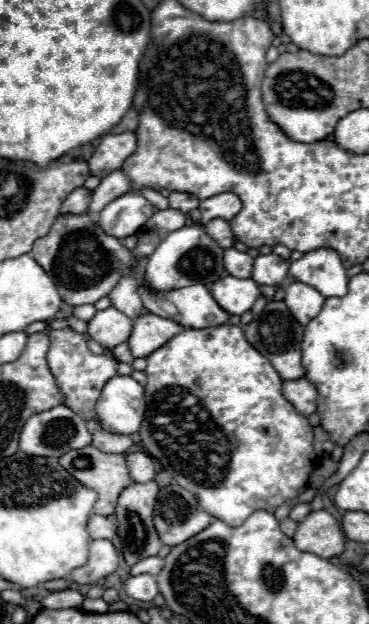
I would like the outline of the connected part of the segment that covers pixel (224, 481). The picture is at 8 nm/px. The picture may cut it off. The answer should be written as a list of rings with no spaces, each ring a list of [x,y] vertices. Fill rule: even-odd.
[[[222,324],[222,326],[214,326],[214,328],[186,328],[184,332],[180,332],[178,336],[174,336],[172,340],[168,340],[162,348],[154,350],[148,356],[148,366],[146,366],[146,376],[148,376],[148,384],[146,384],[146,402],[148,402],[148,410],[146,410],[146,418],[142,422],[140,428],[140,436],[142,436],[142,444],[148,450],[148,454],[152,458],[156,458],[164,470],[168,470],[174,480],[186,488],[188,492],[192,492],[198,498],[200,508],[204,508],[206,512],[210,512],[212,516],[220,518],[222,522],[230,524],[230,526],[240,526],[252,512],[256,510],[266,510],[266,512],[276,512],[276,508],[286,502],[292,500],[296,496],[300,496],[306,488],[308,488],[308,478],[312,474],[312,470],[318,464],[318,456],[314,452],[314,432],[312,426],[308,422],[306,416],[302,416],[282,394],[282,378],[280,374],[274,370],[274,366],[266,360],[266,356],[262,356],[254,346],[248,344],[244,330],[240,326],[232,326],[232,324]]]

